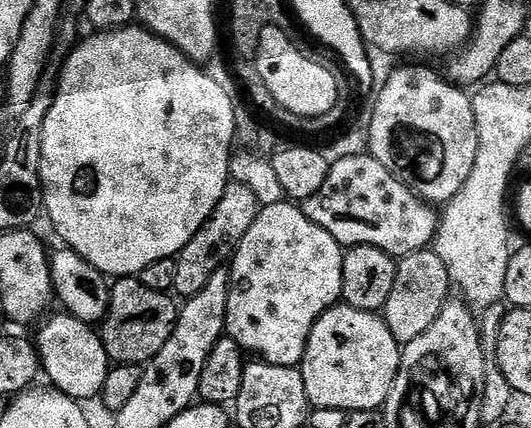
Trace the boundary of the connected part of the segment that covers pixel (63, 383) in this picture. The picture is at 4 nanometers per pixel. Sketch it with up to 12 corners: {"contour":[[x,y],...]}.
{"contour":[[58,312],[35,337],[43,374],[96,398],[111,363],[90,323]]}

